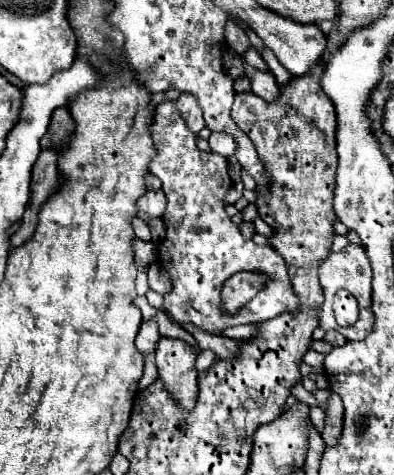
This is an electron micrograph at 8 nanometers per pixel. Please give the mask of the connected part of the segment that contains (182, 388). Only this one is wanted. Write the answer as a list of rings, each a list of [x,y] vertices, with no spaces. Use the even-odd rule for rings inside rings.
[[[160,338],[156,348],[158,378],[172,400],[186,412],[196,406],[198,396],[198,372],[194,368],[196,352],[182,340]]]

